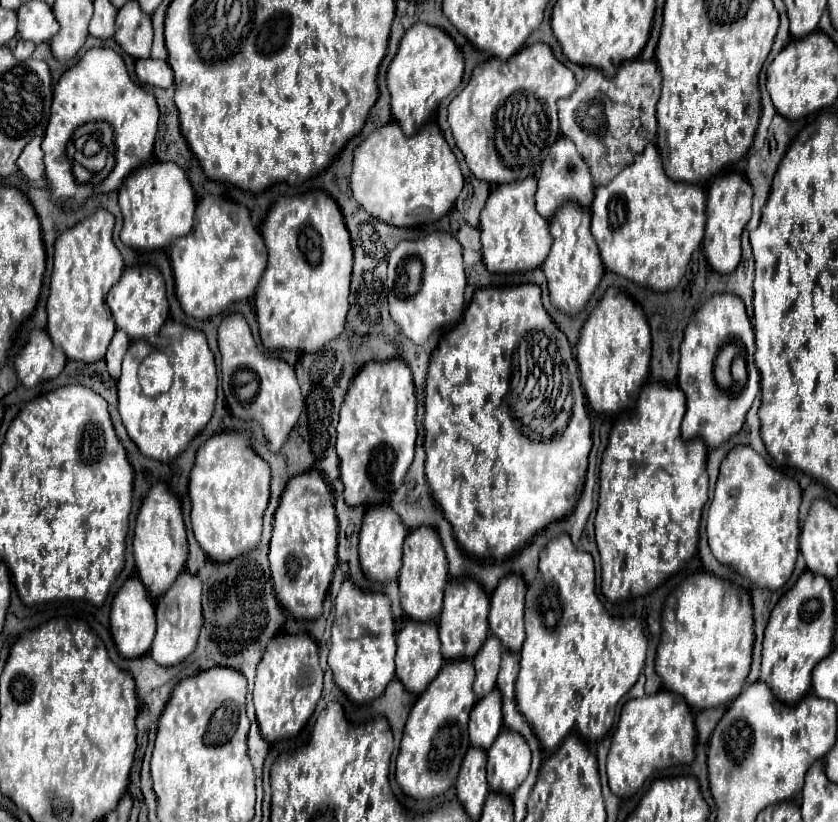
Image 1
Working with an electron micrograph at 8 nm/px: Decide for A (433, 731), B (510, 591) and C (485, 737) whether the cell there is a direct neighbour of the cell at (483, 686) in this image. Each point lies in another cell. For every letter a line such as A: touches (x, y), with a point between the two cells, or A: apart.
A: touches (474, 680)
B: touches (498, 639)
C: touches (487, 695)

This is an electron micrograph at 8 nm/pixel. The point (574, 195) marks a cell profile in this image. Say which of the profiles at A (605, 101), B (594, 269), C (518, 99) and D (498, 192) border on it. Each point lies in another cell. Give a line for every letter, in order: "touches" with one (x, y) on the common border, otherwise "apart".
A: touches (581, 156)
B: touches (565, 205)
C: touches (546, 156)
D: touches (535, 205)

